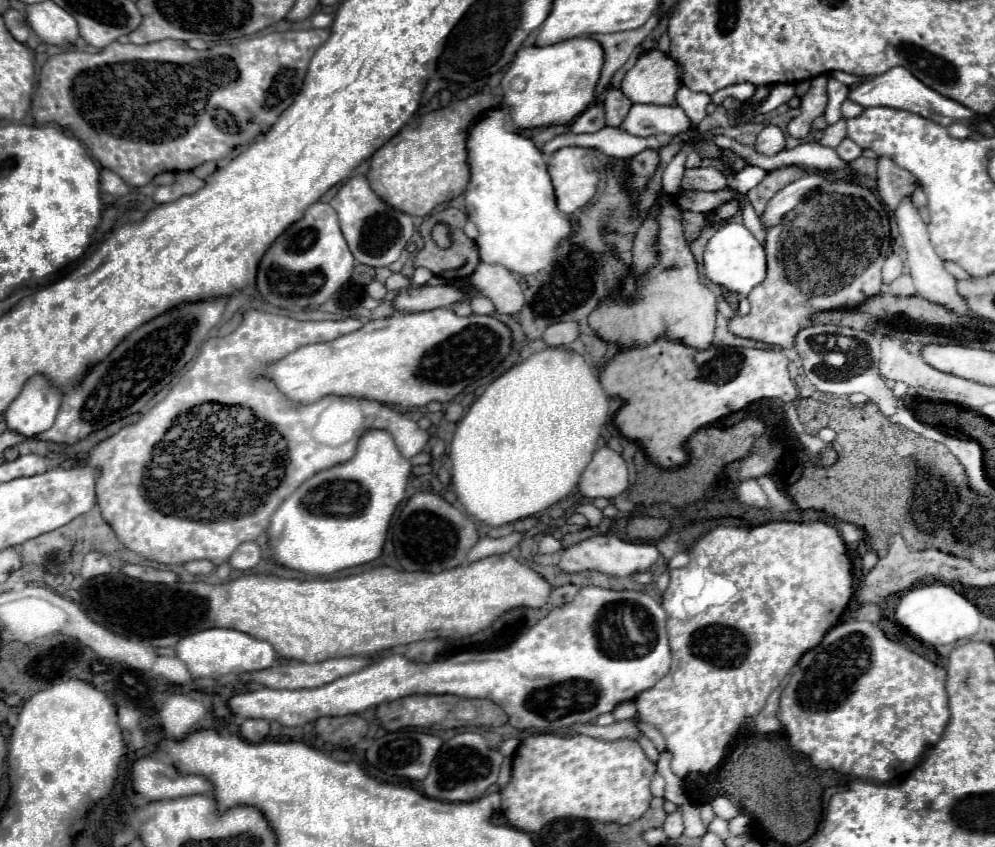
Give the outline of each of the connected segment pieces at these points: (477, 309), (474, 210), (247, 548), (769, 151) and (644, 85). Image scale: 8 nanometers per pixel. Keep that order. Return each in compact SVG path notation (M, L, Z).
M474 296L472 300L470 300L470 306L472 306L472 312L474 314L494 314L494 306L492 306L492 302L488 300L488 298L484 298L484 296Z
M490 110L470 130L468 164L470 164L470 184L466 188L466 210L468 218L478 228L476 244L480 250L480 260L486 264L500 264L508 272L520 276L532 276L548 268L548 264L556 260L556 248L560 248L560 244L568 236L572 236L574 224L564 212L556 208L556 196L542 152L534 146L532 140L506 130L502 110Z
M244 542L236 548L232 558L228 560L234 570L252 570L262 560L262 546L256 542Z
M764 126L762 132L758 134L756 140L756 152L766 154L766 156L774 156L780 150L784 150L784 134L778 126Z
M660 50L644 52L632 70L622 80L622 92L634 104L676 104L676 90L680 86L682 68L676 60Z

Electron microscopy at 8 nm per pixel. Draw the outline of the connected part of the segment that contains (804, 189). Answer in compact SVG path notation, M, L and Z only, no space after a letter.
M806 174L798 180L794 180L792 184L784 186L780 192L776 192L776 196L768 202L766 210L762 212L760 220L764 228L772 228L778 226L784 218L786 212L790 212L792 208L796 208L810 192L822 188L826 184L826 178L820 174Z

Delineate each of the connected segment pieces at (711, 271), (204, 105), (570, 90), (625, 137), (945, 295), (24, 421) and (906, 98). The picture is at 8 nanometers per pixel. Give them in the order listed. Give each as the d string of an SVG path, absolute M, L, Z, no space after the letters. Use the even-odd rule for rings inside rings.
M728 222L716 230L708 240L704 250L704 274L710 282L724 286L730 292L748 296L754 286L758 286L766 276L766 254L764 246L752 236L748 228L736 222Z
M330 30L272 32L238 44L194 50L184 40L160 40L144 46L112 42L102 52L62 52L50 56L40 70L32 116L38 124L58 124L72 132L102 168L116 172L126 184L144 186L160 172L194 170L204 162L226 158L236 146L266 134L300 94L306 68Z
M572 38L552 44L548 48L520 48L508 66L508 74L502 78L504 106L508 108L516 128L540 128L556 124L572 124L590 102L594 102L594 88L604 64L602 46L592 38ZM514 80L522 80L522 90L512 86Z
M602 128L594 134L560 134L552 138L550 142L544 144L544 154L552 154L564 146L586 146L586 148L598 148L608 156L616 158L630 158L642 152L644 148L662 148L668 144L668 138L664 136L648 136L648 138L638 138L622 128Z
M904 198L896 212L894 212L894 218L898 222L898 230L900 230L900 236L902 236L902 242L904 242L904 250L906 250L906 256L908 256L908 268L910 268L910 274L914 278L914 286L918 290L918 294L934 304L942 304L958 314L970 314L970 308L966 306L964 298L958 294L956 290L956 278L952 274L948 274L940 262L940 258L936 256L932 244L930 244L930 238L928 238L928 230L926 230L926 222L920 214L920 210L912 204L910 198Z
M42 374L32 376L6 410L8 428L24 436L34 436L48 430L54 424L60 400L62 390L58 386Z
M896 66L892 70L888 70L886 74L880 76L872 76L868 80L864 80L862 84L858 84L856 88L850 88L848 98L856 104L860 104L862 108L872 108L872 106L888 106L888 108L900 108L900 110L908 110L914 114L920 114L928 120L934 120L942 126L950 126L954 122L976 122L974 112L964 108L962 104L948 100L946 96L940 96L936 90L928 88L926 84L922 84L920 80L916 80L906 68Z

